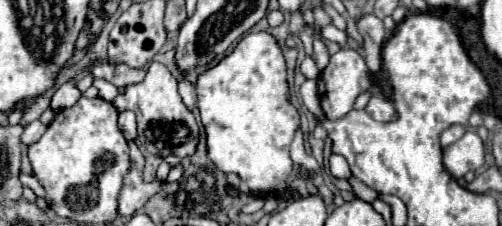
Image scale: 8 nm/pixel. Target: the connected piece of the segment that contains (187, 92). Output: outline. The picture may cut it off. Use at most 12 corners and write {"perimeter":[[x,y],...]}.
{"perimeter":[[186,78],[178,82],[184,104],[192,111],[196,103],[194,87]]}

